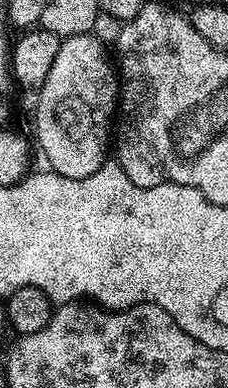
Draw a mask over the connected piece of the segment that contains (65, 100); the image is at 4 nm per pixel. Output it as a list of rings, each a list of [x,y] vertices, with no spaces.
[[[93,34],[65,37],[60,46],[60,54],[56,54],[56,62],[52,62],[48,78],[44,78],[44,86],[36,93],[38,109],[34,112],[34,132],[50,163],[47,164],[49,171],[64,178],[88,178],[88,174],[96,174],[96,170],[100,170],[100,166],[108,160],[108,141],[112,136],[110,119],[113,116],[115,119],[116,105],[119,103],[119,77],[111,53],[109,56],[106,50],[107,45]]]

